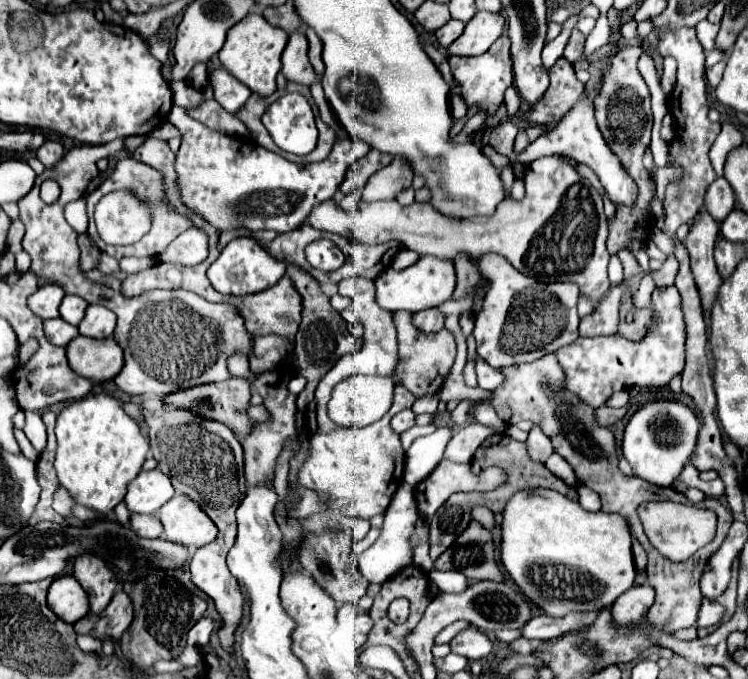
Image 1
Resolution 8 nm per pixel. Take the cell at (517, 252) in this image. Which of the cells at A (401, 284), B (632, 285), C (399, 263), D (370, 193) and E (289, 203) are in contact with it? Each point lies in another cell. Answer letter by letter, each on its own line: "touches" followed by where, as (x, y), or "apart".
A: touches (436, 256)
B: touches (603, 296)
C: touches (412, 250)
D: touches (377, 200)
E: touches (315, 205)

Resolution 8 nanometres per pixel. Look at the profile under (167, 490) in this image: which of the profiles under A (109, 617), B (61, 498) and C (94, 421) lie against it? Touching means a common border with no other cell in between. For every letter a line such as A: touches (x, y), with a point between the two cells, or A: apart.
A: apart
B: apart
C: touches (129, 483)

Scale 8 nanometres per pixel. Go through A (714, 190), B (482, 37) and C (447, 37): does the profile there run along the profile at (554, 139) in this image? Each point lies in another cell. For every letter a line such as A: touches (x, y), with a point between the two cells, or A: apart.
A: apart
B: apart
C: apart

